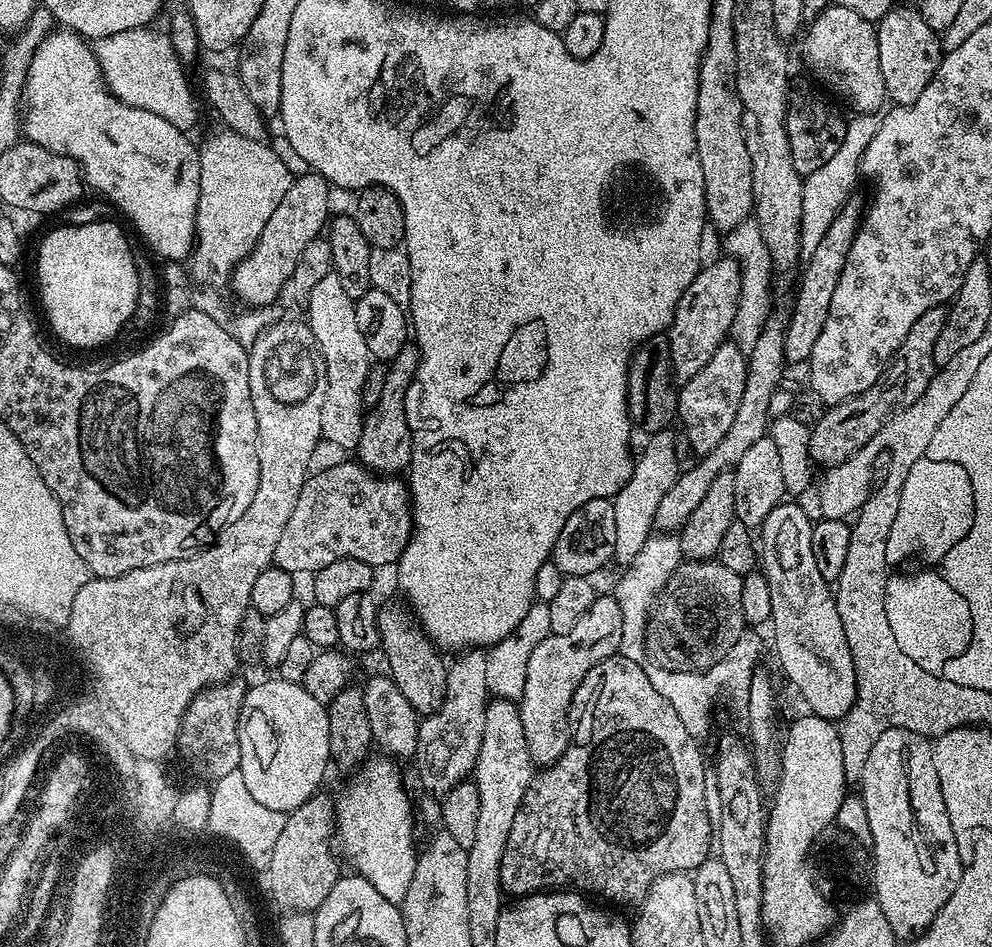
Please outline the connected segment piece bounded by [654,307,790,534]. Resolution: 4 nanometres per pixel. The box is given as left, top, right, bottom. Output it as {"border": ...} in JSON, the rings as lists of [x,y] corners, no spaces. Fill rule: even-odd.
{"border":[[[777,307],[764,323],[764,329],[758,336],[758,342],[747,353],[746,390],[742,390],[742,403],[738,406],[738,414],[734,414],[734,422],[730,425],[730,430],[726,430],[722,442],[718,442],[718,446],[714,446],[714,450],[710,454],[699,457],[693,468],[685,467],[681,471],[680,477],[674,482],[674,486],[670,486],[670,490],[666,490],[662,502],[658,502],[654,524],[661,533],[672,534],[683,528],[686,518],[690,518],[690,514],[694,514],[694,510],[698,507],[698,502],[702,502],[706,490],[710,490],[710,482],[714,482],[714,478],[718,478],[720,472],[729,471],[735,466],[742,458],[742,454],[746,454],[746,450],[750,450],[750,446],[754,446],[754,442],[758,442],[758,438],[762,438],[769,431],[770,397],[774,395],[776,388],[781,387],[783,380],[780,379],[784,376],[784,368],[786,369],[784,331],[788,326],[789,313],[787,307]]]}

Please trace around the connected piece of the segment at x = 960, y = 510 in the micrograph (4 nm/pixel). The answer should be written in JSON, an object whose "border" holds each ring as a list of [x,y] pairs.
{"border":[[[922,460],[920,464],[916,464],[916,468],[910,468],[910,471],[912,476],[909,476],[908,488],[904,490],[904,504],[900,504],[900,520],[896,520],[896,528],[890,528],[892,532],[888,533],[892,540],[888,542],[886,555],[894,561],[912,557],[937,559],[940,553],[958,544],[957,540],[952,540],[952,532],[960,532],[960,536],[963,536],[968,527],[973,526],[974,493],[968,492],[968,488],[964,488],[960,480],[956,480],[956,484],[948,488],[948,480],[944,480],[944,476],[948,476],[948,472],[944,472],[944,464],[928,464]]]}

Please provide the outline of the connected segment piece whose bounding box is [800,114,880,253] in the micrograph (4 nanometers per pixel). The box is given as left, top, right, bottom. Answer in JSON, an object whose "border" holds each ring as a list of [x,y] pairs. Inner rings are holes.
{"border":[[[853,115],[846,126],[846,138],[842,138],[842,146],[838,146],[838,154],[834,154],[834,158],[830,158],[826,166],[814,170],[814,174],[810,174],[804,180],[804,220],[800,223],[800,246],[805,253],[812,252],[814,246],[822,242],[826,230],[830,230],[830,222],[834,222],[840,207],[853,195],[855,188],[852,187],[855,186],[856,180],[858,181],[860,173],[860,159],[866,146],[870,146],[870,138],[878,134],[879,125],[879,115]]]}

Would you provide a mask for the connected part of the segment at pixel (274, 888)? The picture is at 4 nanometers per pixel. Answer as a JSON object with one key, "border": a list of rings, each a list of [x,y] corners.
{"border":[[[317,792],[315,796],[302,802],[302,806],[287,813],[282,834],[278,837],[278,842],[274,842],[274,854],[270,854],[266,876],[273,898],[284,910],[315,913],[316,907],[326,902],[326,894],[334,890],[334,882],[342,875],[341,861],[334,847],[336,810],[333,797],[328,797],[326,792]]]}

